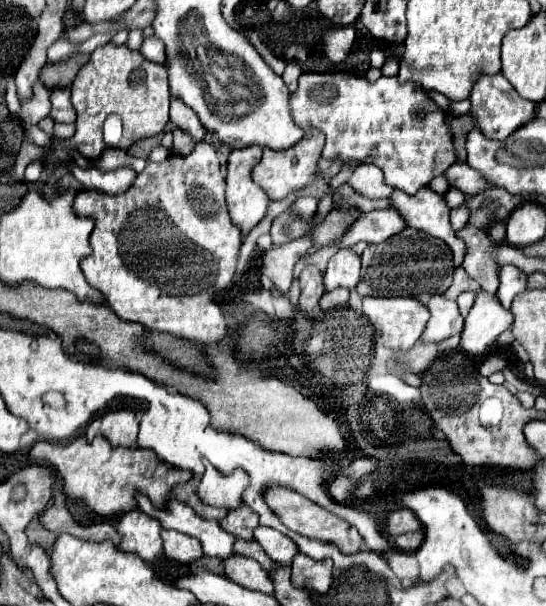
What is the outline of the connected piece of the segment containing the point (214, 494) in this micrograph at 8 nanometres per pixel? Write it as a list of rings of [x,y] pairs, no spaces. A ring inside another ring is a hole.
[[[205,461],[205,473],[197,487],[197,493],[205,505],[223,507],[223,509],[239,509],[243,505],[243,491],[249,485],[249,477],[243,471],[235,471],[231,477],[223,477],[213,465]]]

